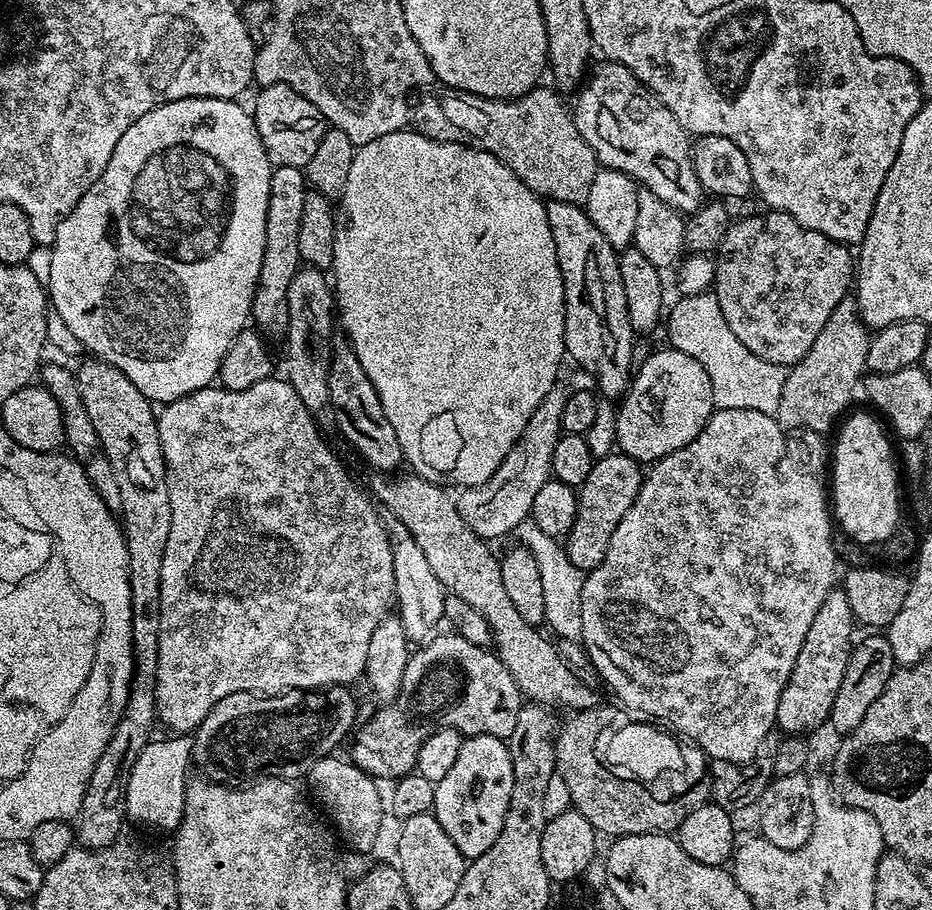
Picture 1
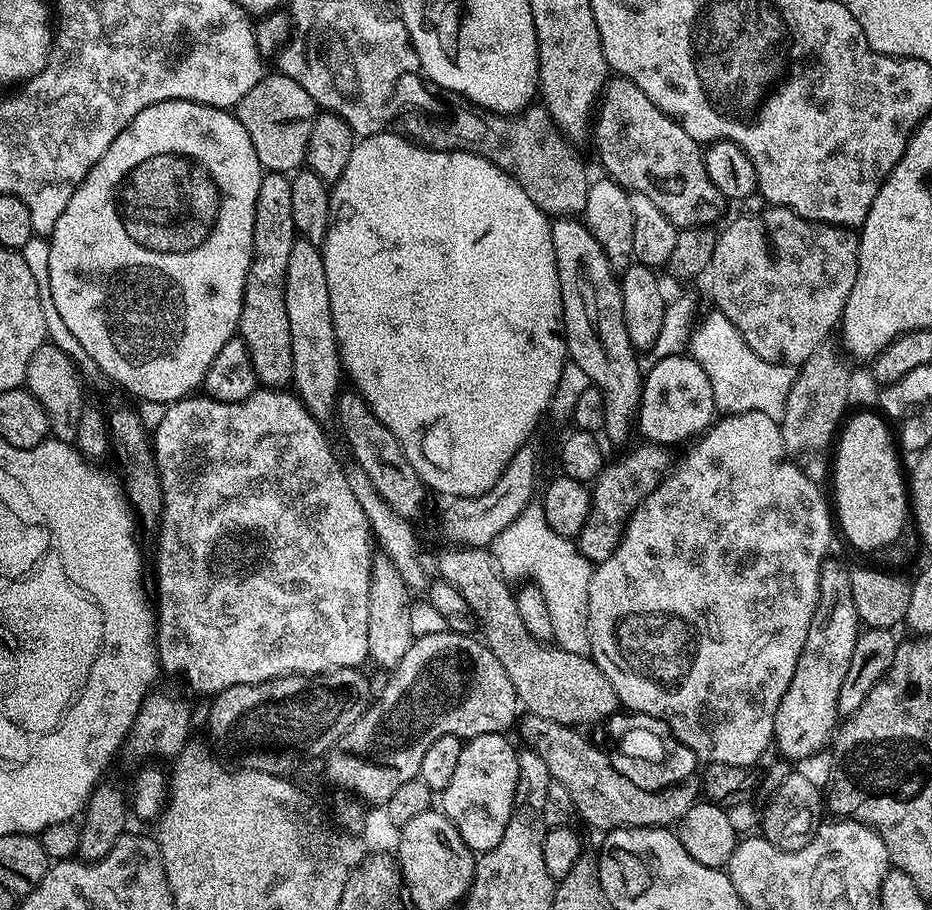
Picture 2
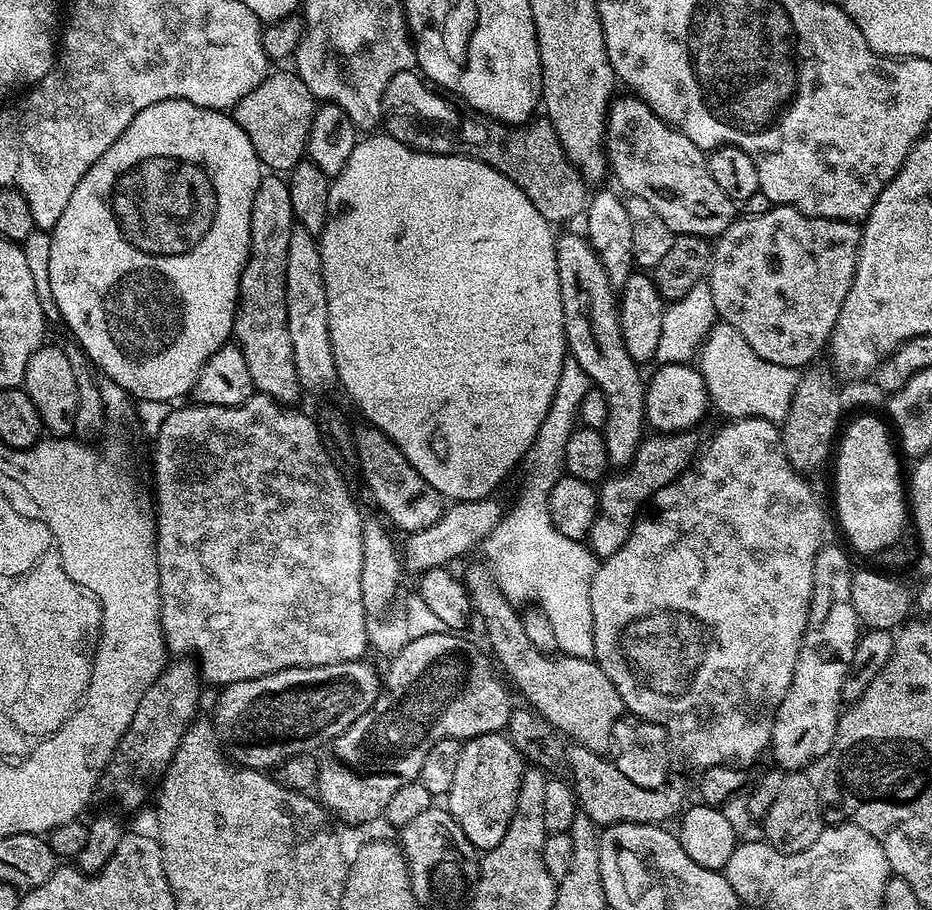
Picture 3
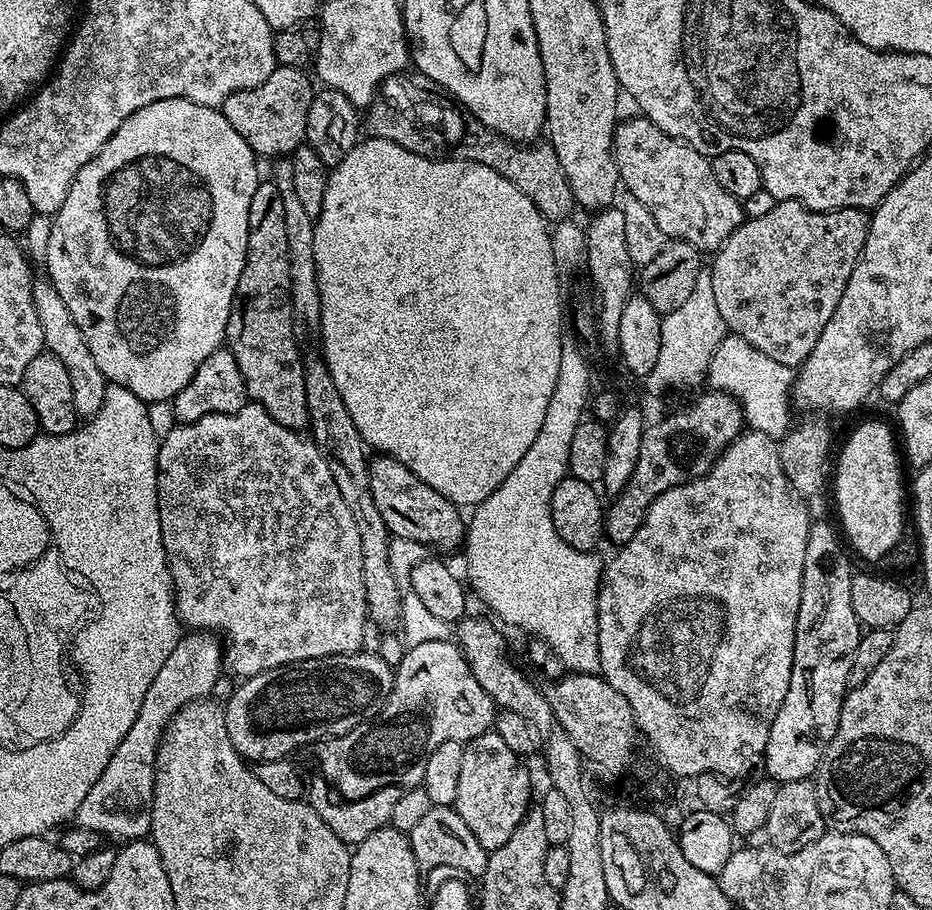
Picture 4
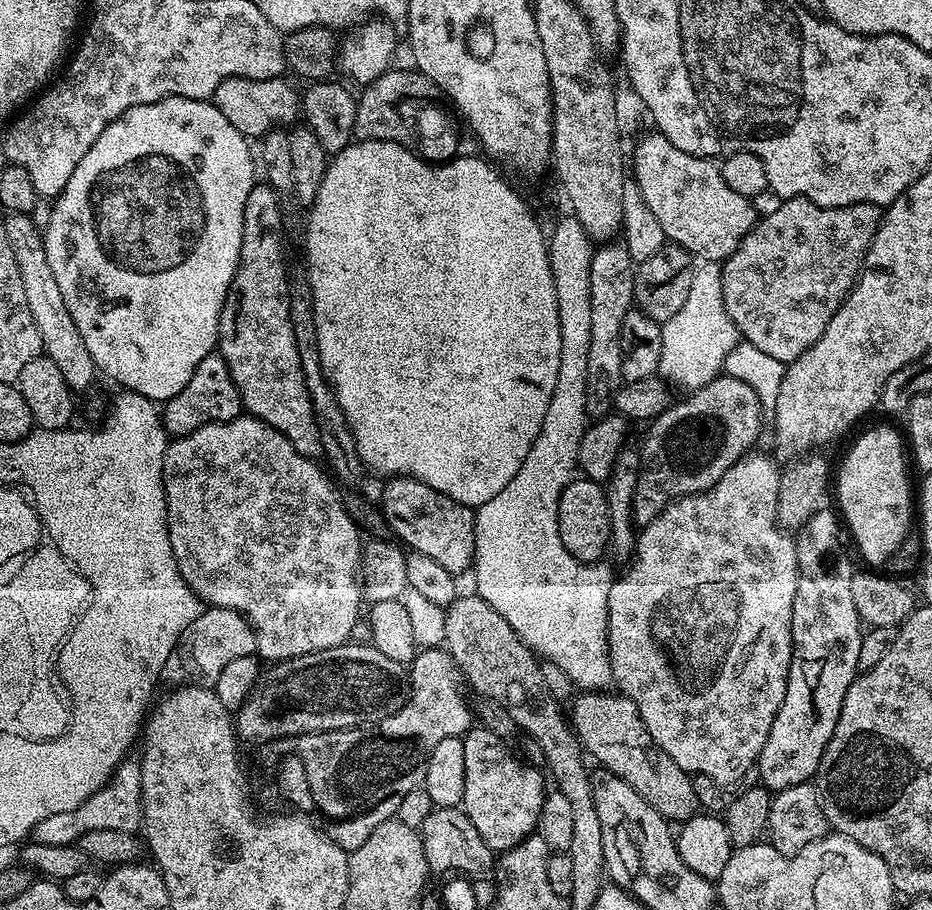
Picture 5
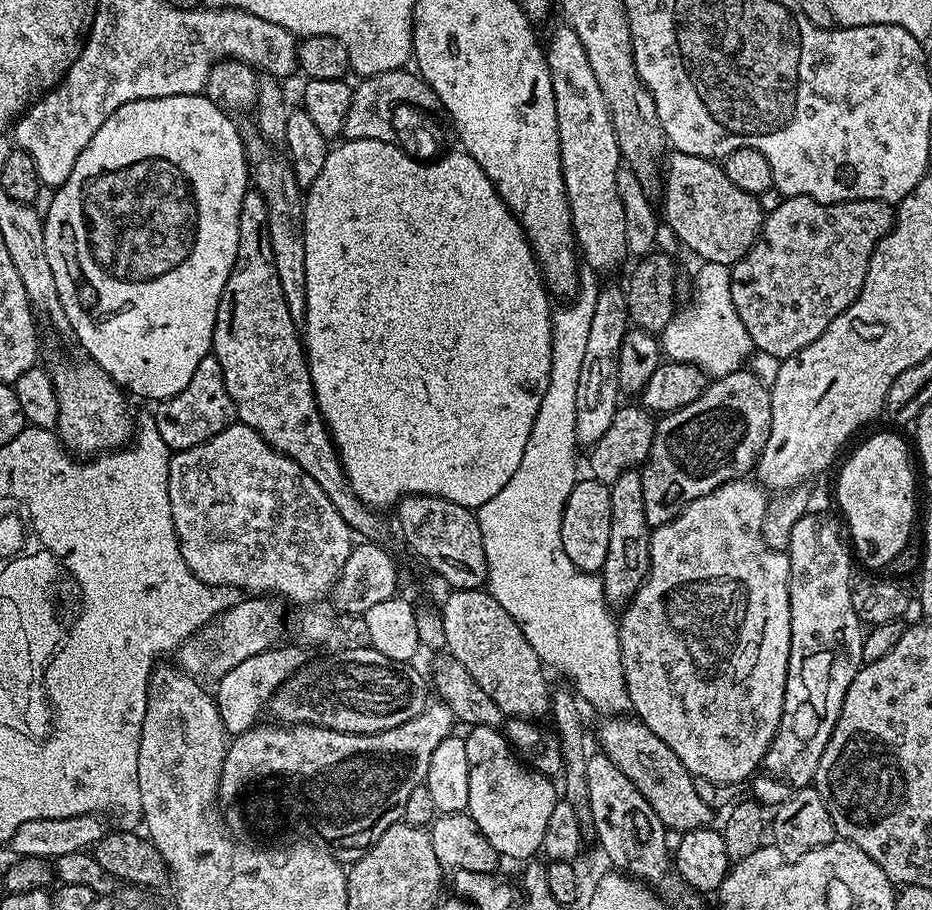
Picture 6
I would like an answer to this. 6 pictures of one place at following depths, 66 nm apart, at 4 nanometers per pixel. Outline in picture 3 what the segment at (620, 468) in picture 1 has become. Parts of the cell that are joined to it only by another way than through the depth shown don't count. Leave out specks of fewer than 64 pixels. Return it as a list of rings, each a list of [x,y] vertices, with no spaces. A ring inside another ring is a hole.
[[[689,430],[649,435],[634,454],[632,463],[623,470],[613,471],[599,485],[596,517],[586,537],[593,556],[605,560],[622,550],[626,538],[630,538],[632,527],[635,526],[642,509],[651,501],[652,495],[662,490],[662,486],[677,480],[695,461],[702,444],[696,434],[695,431]]]

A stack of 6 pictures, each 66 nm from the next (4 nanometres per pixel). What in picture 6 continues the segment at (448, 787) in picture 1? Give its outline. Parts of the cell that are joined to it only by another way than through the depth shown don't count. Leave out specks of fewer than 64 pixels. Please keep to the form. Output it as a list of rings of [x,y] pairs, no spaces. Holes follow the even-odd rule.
[[[469,727],[464,736],[466,762],[470,765],[470,802],[468,815],[478,822],[478,830],[486,834],[490,846],[501,857],[527,861],[542,849],[546,822],[558,799],[556,788],[549,777],[535,772],[516,755],[507,736],[500,728]]]

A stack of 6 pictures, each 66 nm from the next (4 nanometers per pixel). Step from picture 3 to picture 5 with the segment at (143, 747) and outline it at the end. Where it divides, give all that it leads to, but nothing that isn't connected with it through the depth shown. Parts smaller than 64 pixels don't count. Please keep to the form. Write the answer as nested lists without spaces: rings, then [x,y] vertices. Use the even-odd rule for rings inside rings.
[[[208,606],[198,618],[194,618],[194,622],[190,622],[190,626],[186,626],[186,630],[182,630],[174,650],[170,650],[170,658],[166,658],[162,676],[172,686],[212,688],[218,682],[218,674],[222,674],[226,662],[234,662],[234,658],[251,656],[255,652],[256,631],[243,612]],[[126,758],[116,767],[114,775],[90,798],[86,798],[86,802],[82,802],[82,806],[44,818],[42,822],[38,822],[36,828],[32,829],[30,836],[35,843],[42,846],[66,846],[76,844],[92,830],[122,830],[139,833],[143,819],[140,761],[136,758]]]

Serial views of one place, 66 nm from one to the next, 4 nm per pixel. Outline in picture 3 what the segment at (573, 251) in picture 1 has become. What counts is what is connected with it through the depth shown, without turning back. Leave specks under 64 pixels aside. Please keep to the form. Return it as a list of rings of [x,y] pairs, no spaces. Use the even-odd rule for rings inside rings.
[[[583,235],[556,236],[556,261],[562,294],[564,333],[568,339],[571,359],[586,370],[593,385],[600,388],[606,398],[608,417],[602,429],[609,465],[623,470],[632,463],[646,436],[644,419],[645,377],[640,377],[641,365],[637,364],[622,342],[618,292],[606,278],[602,262]]]

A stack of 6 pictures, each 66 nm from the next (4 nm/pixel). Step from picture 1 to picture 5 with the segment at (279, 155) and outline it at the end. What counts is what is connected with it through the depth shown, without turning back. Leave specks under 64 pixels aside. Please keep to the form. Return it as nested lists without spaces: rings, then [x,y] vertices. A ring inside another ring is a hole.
[[[228,76],[218,86],[218,90],[214,90],[210,100],[218,110],[222,110],[222,115],[230,121],[230,126],[234,126],[234,130],[238,130],[245,138],[263,138],[277,126],[295,125],[301,115],[302,96],[298,88],[296,92],[291,82],[293,83],[291,79],[284,76],[275,76],[269,80]]]

